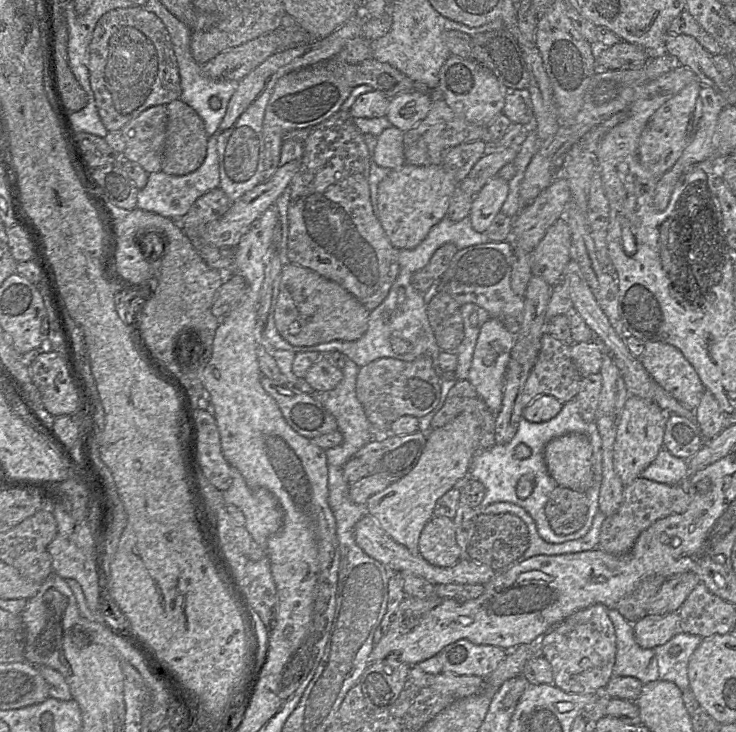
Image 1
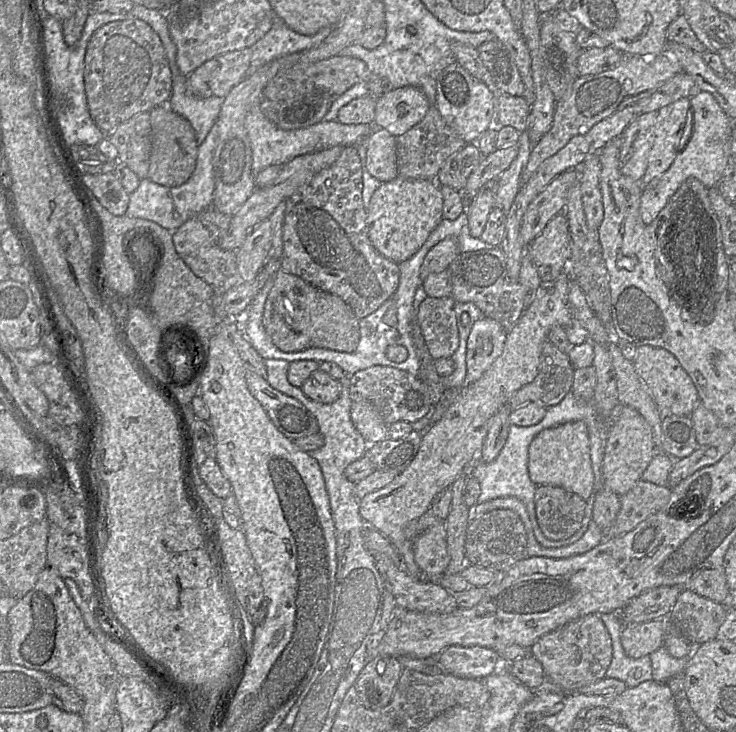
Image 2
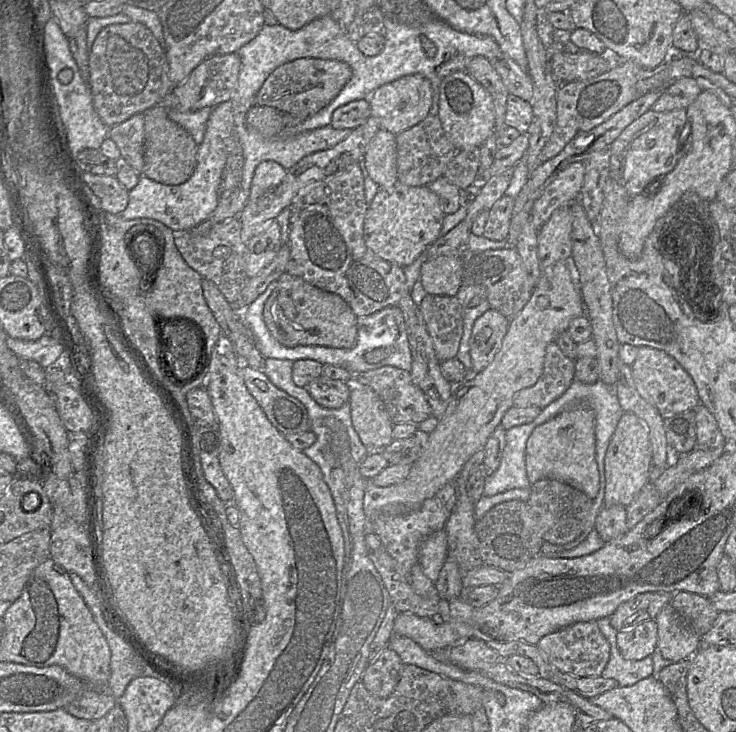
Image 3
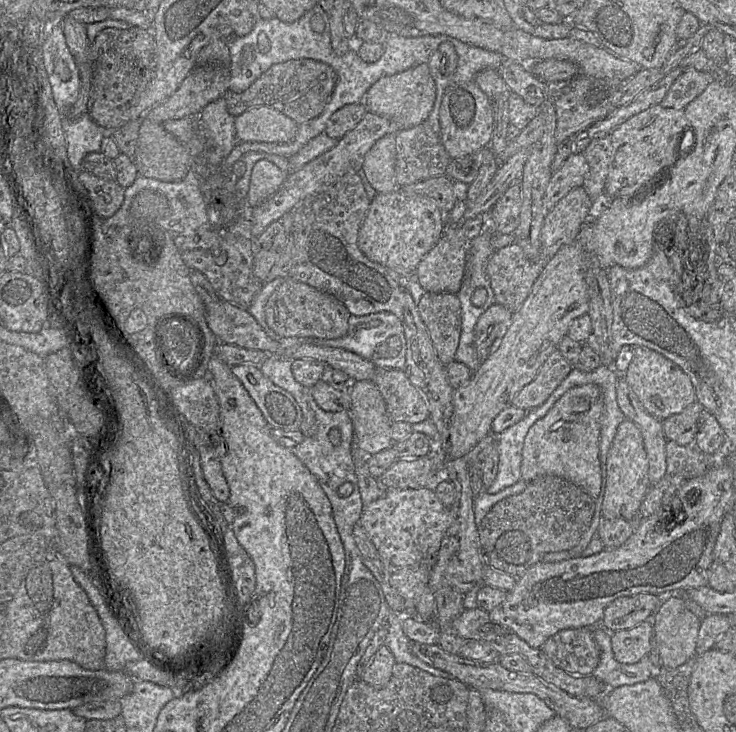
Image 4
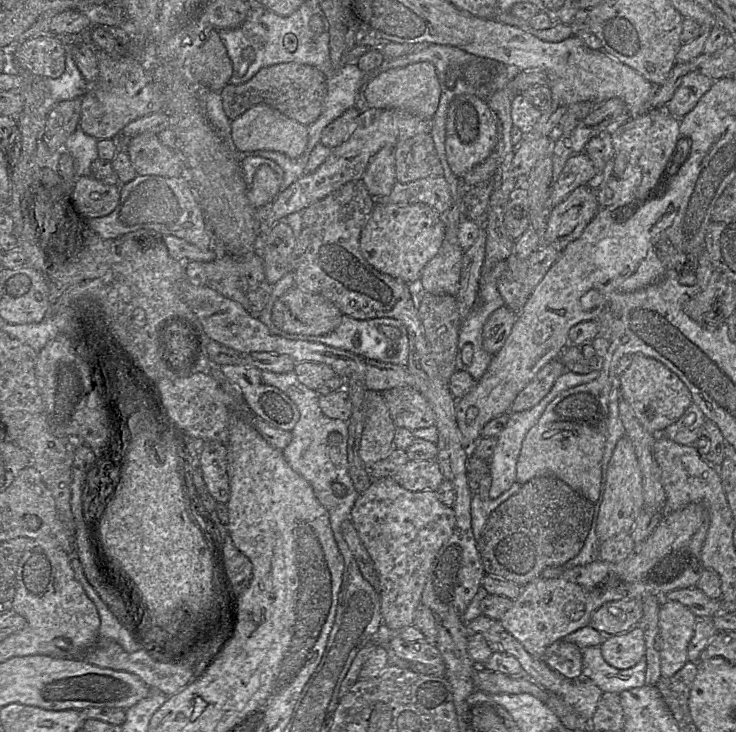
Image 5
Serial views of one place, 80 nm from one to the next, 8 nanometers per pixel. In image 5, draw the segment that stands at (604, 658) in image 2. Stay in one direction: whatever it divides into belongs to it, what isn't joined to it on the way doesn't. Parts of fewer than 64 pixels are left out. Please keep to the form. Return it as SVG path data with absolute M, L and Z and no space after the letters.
M563 639L547 647L542 658L545 663L567 679L582 678L582 649Z

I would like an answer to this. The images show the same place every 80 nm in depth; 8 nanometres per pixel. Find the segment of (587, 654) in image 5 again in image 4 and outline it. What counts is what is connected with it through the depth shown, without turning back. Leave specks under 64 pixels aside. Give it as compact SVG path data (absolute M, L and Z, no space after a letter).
M600 624L596 625L594 639L600 650L599 664L592 676L600 680L607 688L614 689L624 685L634 685L647 681L653 676L653 664L650 657L644 656L635 664L621 664L615 660L611 647L611 634Z

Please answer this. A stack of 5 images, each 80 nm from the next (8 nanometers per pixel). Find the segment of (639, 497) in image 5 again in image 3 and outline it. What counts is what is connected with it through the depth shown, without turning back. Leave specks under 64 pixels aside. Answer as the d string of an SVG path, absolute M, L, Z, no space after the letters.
M623 412L610 439L605 460L604 506L626 507L641 488L649 481L652 452L649 433L644 422L633 413Z

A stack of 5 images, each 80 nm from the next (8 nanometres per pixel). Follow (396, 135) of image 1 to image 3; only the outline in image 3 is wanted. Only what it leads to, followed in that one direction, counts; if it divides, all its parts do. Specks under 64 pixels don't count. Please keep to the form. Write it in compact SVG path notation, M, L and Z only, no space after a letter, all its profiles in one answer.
M379 129L367 145L363 163L380 188L394 186L398 182L396 135Z

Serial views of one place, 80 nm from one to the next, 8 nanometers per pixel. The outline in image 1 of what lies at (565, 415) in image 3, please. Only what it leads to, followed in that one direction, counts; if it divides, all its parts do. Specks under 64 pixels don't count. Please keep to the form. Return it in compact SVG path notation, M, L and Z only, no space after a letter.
M568 433L552 439L544 449L549 475L560 487L585 492L592 484L592 447L588 436Z

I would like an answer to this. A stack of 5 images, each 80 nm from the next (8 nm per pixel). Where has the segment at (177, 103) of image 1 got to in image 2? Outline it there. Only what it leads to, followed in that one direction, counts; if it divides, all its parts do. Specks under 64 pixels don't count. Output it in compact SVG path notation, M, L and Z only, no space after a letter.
M169 102L149 111L152 131L152 151L148 178L166 187L179 187L193 175L198 157L199 144L190 122L172 111Z

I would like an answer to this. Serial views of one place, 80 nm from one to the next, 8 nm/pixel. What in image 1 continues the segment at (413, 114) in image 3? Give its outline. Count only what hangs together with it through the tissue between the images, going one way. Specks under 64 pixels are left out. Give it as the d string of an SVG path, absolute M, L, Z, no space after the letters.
M418 91L403 92L390 98L385 117L392 126L407 132L426 118L433 98Z

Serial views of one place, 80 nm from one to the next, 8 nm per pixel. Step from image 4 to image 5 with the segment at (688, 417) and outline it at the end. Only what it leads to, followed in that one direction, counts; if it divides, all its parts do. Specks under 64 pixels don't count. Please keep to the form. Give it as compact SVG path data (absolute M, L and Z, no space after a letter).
M692 403L675 423L663 431L663 435L681 445L695 445L705 421L704 413Z

